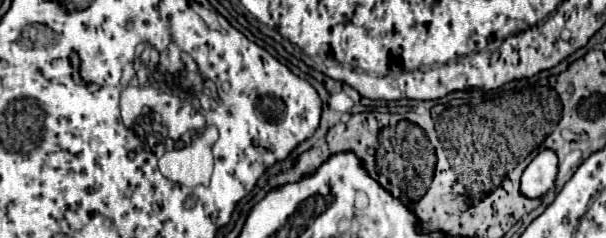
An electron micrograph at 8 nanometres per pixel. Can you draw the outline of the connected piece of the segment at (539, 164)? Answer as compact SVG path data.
M543 150L525 168L521 176L521 194L525 198L541 198L553 186L557 174L557 156L551 150Z

